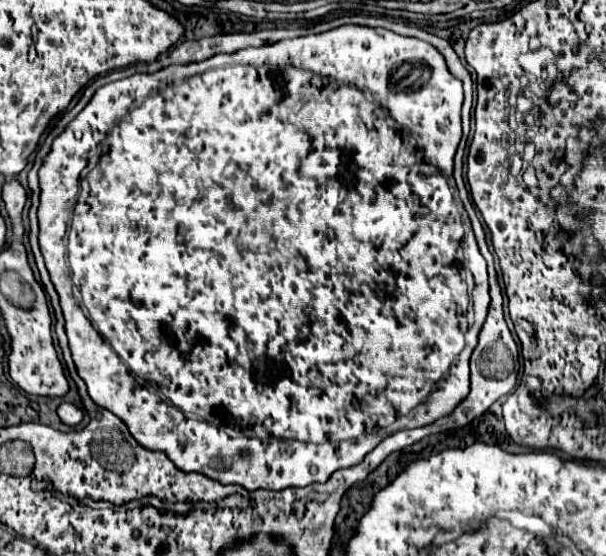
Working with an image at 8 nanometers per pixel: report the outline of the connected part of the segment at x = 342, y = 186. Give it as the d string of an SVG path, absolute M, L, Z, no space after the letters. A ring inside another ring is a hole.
M355 24L339 26L333 30L303 36L303 38L281 40L277 44L246 48L235 53L221 53L200 62L171 65L155 74L133 74L125 80L101 86L91 98L91 102L85 106L85 110L79 112L79 116L63 130L63 134L55 138L51 152L45 156L43 166L39 170L39 184L41 184L39 246L45 256L51 282L61 298L65 330L69 336L73 362L77 366L79 376L85 380L93 402L97 402L97 406L101 408L111 410L115 416L119 416L141 446L149 450L163 450L177 468L185 472L201 472L213 480L219 480L221 484L241 484L247 490L259 490L259 488L283 490L289 486L307 486L313 482L325 482L335 470L359 464L367 452L371 452L383 438L391 436L395 432L395 428L391 428L395 420L401 422L401 428L419 428L419 426L427 426L435 422L437 418L451 414L453 408L469 394L469 384L471 384L469 358L473 354L473 348L477 346L478 335L490 304L487 263L479 251L472 225L469 224L452 176L454 156L463 134L461 106L463 106L463 82L449 72L449 66L445 66L445 58L441 58L441 52L435 46L429 46L429 42L425 40L401 36L385 28L369 28L369 26L355 26ZM365 94L369 94L369 98L373 98L375 102L369 100ZM409 140L413 142L413 146L409 148L409 152L403 152ZM93 152L97 152L99 164L87 174L87 178L83 178L81 190L79 190L79 174L87 166L89 156ZM427 156L434 156L431 157L432 163L436 164L439 172L435 174L427 172L427 166L429 166Z

